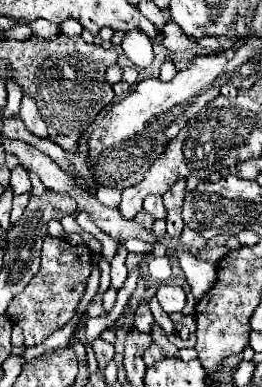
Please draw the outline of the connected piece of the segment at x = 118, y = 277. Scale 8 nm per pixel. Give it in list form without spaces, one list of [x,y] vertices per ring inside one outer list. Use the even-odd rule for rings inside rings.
[[[118,245],[118,251],[114,255],[114,259],[110,261],[112,265],[112,287],[114,289],[120,289],[128,277],[128,269],[126,269],[126,255],[128,255],[128,249],[124,245]]]

